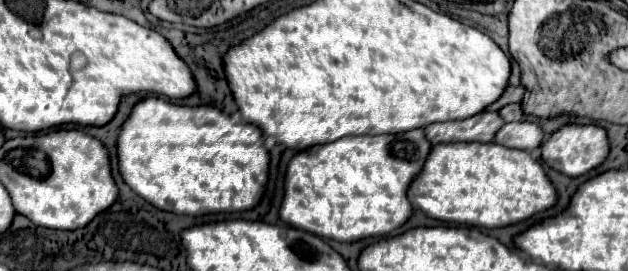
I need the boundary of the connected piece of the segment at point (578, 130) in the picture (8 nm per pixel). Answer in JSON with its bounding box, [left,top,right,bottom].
[540,124,610,178]

